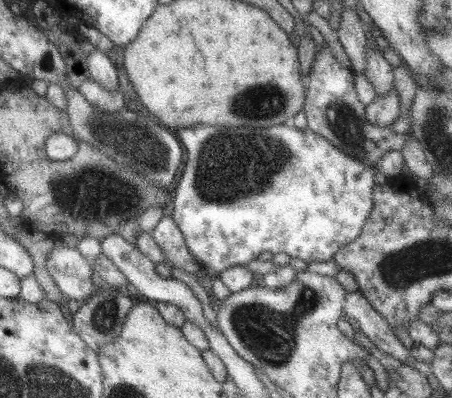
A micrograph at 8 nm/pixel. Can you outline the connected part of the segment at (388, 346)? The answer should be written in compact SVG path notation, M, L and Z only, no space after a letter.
M346 292L342 304L344 318L352 322L357 330L375 345L375 348L393 356L399 362L410 361L410 350L405 348L388 326L385 318L363 298L360 292Z

